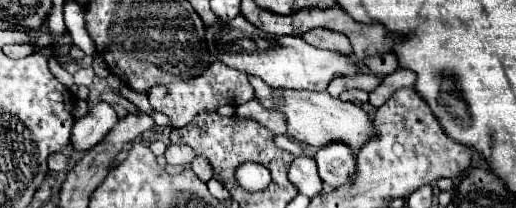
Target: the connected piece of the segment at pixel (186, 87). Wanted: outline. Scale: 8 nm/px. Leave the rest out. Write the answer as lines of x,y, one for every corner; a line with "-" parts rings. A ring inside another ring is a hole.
216,61
202,75
198,75
194,79
176,81
170,85
154,85
148,91
148,99
156,111
170,117
168,125
172,129
180,129
186,123
190,123
190,119
194,119
194,115
198,115
198,111
216,111
222,105
236,105
238,107
238,105
254,99
254,89
252,89
246,73
232,71
232,67
226,67
224,63

